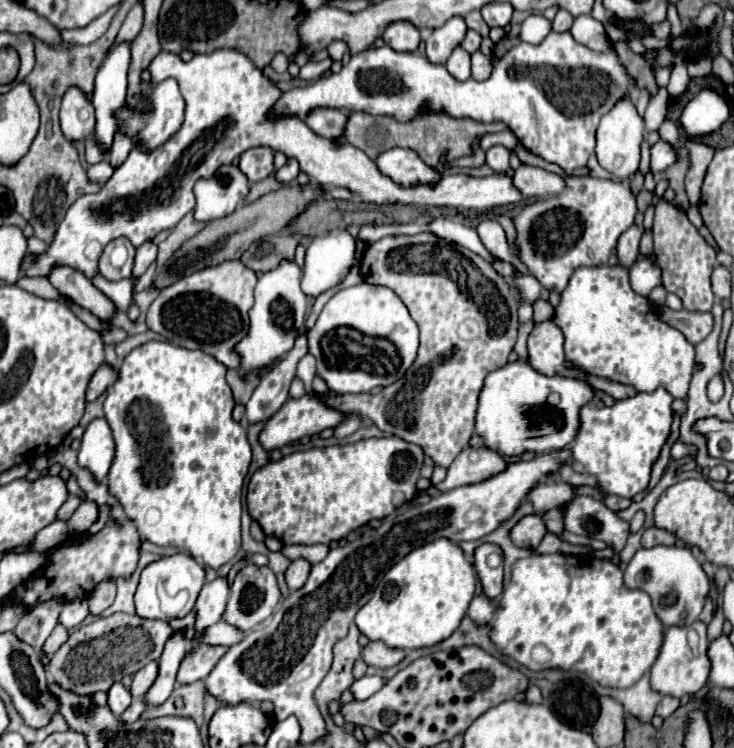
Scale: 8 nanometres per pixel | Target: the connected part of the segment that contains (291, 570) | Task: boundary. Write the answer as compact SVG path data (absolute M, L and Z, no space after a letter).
M296 559L290 563L290 567L286 571L286 583L288 583L290 591L296 591L306 583L306 579L310 575L310 567L312 565L306 559Z

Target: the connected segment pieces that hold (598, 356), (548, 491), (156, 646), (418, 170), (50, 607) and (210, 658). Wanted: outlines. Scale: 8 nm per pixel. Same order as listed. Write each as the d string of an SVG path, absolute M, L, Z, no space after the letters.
M620 265L578 267L560 295L554 321L566 339L566 359L578 363L590 375L632 385L646 393L664 385L672 397L686 397L696 363L694 345L680 331L662 323L646 297L632 291L628 269Z
M540 481L524 499L538 515L542 515L550 509L564 507L572 499L572 485L566 481Z
M114 613L100 617L90 625L74 629L68 641L52 655L48 669L52 669L52 681L62 689L76 695L92 695L96 691L108 691L124 675L134 675L150 661L158 661L166 641L176 633L170 623L152 621L138 615Z
M392 147L376 157L376 167L382 175L390 177L400 185L416 185L416 183L434 183L440 179L440 173L432 167L424 165L422 159L412 149Z
M50 599L38 607L32 607L28 613L22 615L18 625L14 627L14 635L20 641L32 645L34 649L40 649L56 627L62 605L64 603L58 599Z
M198 645L188 649L180 663L176 683L188 685L198 679L204 679L226 651L228 651L226 647L212 647L212 645Z

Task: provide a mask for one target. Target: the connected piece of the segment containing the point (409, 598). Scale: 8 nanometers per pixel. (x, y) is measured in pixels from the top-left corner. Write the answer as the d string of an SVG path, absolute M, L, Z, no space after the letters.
M436 539L432 543L426 543L410 551L400 563L396 563L384 575L372 599L356 613L354 623L362 635L366 635L370 641L382 641L386 647L396 647L406 651L420 647L434 647L440 641L448 639L458 629L474 597L474 587L476 587L476 573L470 561L464 557L462 549L454 545L450 539Z

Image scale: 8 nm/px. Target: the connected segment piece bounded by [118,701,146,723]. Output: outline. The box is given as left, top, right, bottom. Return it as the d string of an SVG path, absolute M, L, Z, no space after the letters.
M134 701L122 715L118 715L118 719L120 719L120 723L134 723L144 709L146 709L144 701Z

